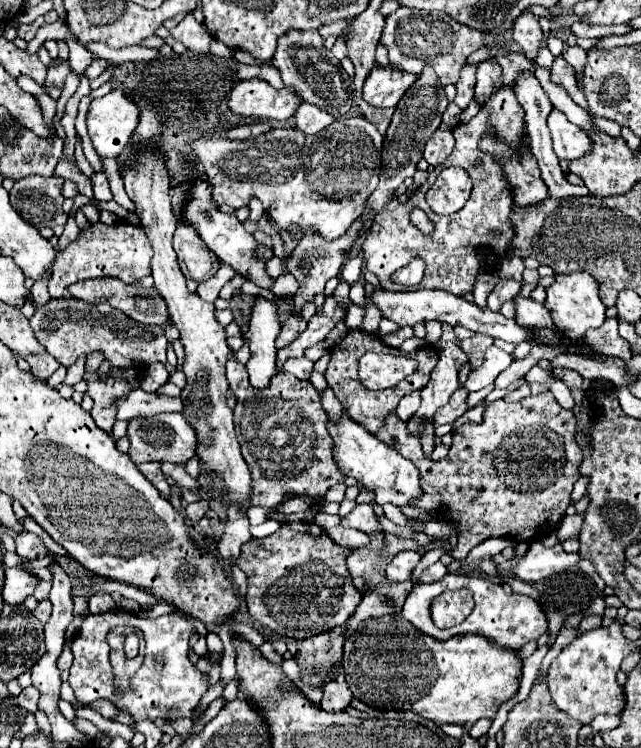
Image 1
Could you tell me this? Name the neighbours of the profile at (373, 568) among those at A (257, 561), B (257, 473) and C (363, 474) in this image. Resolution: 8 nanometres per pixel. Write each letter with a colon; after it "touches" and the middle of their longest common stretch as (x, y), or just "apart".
A: touches (350, 574)
B: apart
C: apart

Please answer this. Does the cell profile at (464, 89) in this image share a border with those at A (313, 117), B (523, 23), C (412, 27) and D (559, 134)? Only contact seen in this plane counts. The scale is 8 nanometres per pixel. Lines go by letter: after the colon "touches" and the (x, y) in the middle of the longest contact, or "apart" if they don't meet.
A: apart
B: apart
C: touches (459, 73)
D: apart

